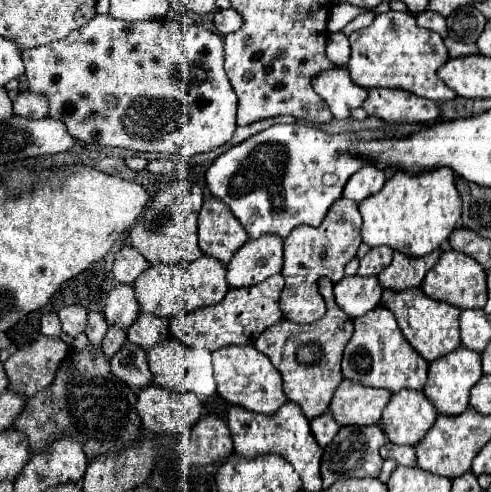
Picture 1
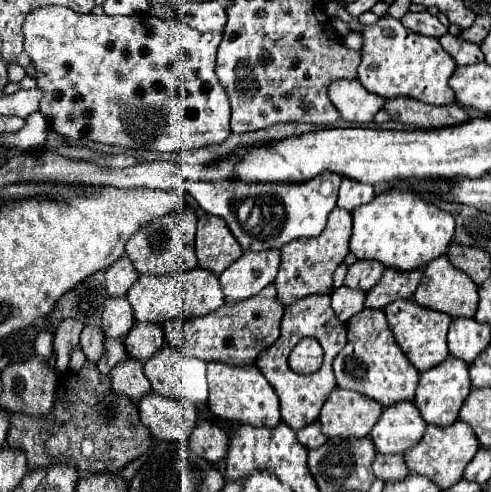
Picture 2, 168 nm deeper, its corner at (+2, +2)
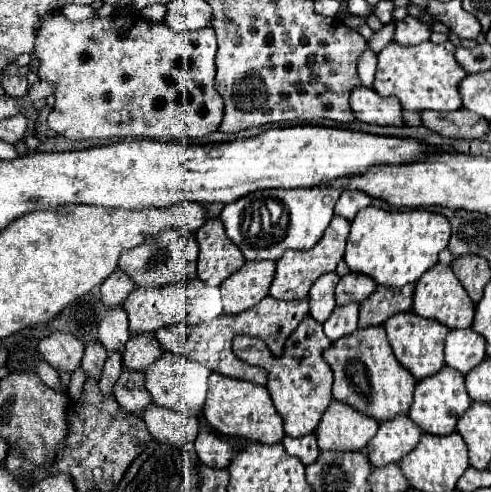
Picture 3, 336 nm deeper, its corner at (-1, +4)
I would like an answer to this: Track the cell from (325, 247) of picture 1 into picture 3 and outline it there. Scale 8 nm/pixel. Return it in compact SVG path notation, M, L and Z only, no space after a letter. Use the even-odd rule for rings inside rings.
M334 216L330 226L326 228L322 240L314 248L310 248L306 252L296 252L296 250L286 252L276 262L276 276L274 276L272 286L270 286L270 296L278 298L278 300L302 300L302 298L306 298L312 282L316 278L320 278L322 274L334 272L336 264L342 260L344 246L346 246L346 240L348 240L348 232L350 232L350 222L346 218Z

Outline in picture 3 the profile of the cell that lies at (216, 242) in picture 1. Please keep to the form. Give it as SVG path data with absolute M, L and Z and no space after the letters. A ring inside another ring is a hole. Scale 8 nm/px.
M210 218L196 232L196 240L200 246L198 278L202 278L204 284L220 286L230 274L240 270L246 262L238 246L234 246L228 240L224 226L218 218Z

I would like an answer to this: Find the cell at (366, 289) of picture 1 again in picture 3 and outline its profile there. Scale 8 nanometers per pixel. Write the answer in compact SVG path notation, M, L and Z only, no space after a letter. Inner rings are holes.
M358 304L338 306L324 324L324 334L334 342L342 336L352 334L358 328Z

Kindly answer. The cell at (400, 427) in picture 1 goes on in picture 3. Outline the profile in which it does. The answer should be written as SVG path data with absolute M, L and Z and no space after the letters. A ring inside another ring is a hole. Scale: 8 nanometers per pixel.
M396 416L394 420L382 422L378 434L368 442L366 454L374 468L386 466L390 462L398 464L420 440L422 430L406 416Z

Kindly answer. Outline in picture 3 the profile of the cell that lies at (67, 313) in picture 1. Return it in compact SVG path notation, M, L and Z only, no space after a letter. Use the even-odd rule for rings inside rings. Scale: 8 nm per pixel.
M54 332L44 340L40 340L38 350L52 368L56 368L58 372L70 372L70 374L80 366L80 360L84 354L82 342L76 336L64 334L64 332Z

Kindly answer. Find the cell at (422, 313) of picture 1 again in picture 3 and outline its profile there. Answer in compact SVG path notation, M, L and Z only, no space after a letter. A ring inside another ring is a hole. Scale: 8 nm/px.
M402 312L386 320L384 330L388 334L388 342L394 350L396 360L416 378L428 378L434 376L444 366L444 338L448 334L448 328L444 328L436 320L426 320L416 316L414 312Z

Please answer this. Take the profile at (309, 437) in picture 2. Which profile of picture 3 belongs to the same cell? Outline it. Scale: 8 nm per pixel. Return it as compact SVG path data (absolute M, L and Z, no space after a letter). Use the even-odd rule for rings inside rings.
M308 434L308 436L302 436L302 438L290 438L290 436L284 436L282 440L282 446L286 448L286 452L298 460L302 460L302 464L310 464L316 460L316 456L320 454L318 450L318 444L316 444L316 436L314 434Z

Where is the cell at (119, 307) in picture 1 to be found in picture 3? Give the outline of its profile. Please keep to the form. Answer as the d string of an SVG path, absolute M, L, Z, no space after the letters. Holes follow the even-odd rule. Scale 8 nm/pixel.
M122 306L110 308L104 316L104 320L98 324L98 342L108 352L122 352L130 338L128 330L128 314Z

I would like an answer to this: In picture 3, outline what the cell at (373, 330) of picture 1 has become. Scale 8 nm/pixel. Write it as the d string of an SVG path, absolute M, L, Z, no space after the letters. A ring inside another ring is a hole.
M370 326L340 338L324 352L324 360L332 366L334 372L334 400L350 404L354 410L374 418L376 422L386 422L398 414L408 412L416 380L394 358L382 326Z

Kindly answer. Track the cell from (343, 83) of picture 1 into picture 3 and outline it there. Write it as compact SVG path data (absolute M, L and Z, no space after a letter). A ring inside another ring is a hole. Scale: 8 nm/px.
M366 86L354 88L350 96L350 106L354 110L356 120L366 124L380 124L380 126L404 126L406 120L402 116L400 100L382 98L374 90Z

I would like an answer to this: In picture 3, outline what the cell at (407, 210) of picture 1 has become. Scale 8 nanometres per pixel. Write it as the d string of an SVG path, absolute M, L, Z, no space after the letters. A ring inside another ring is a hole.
M374 206L364 208L352 220L352 230L348 236L344 262L350 272L366 274L376 284L390 290L400 288L418 278L438 264L438 254L448 246L450 224L442 214L432 214L428 210L376 210Z

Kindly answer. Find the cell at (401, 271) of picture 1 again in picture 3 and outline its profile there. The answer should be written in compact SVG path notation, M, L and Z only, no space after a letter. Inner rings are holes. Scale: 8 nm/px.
M406 284L406 288L398 288L398 290L388 290L378 286L374 294L360 304L358 328L380 326L390 316L398 312L408 312L412 308L412 292L414 292L414 284Z

